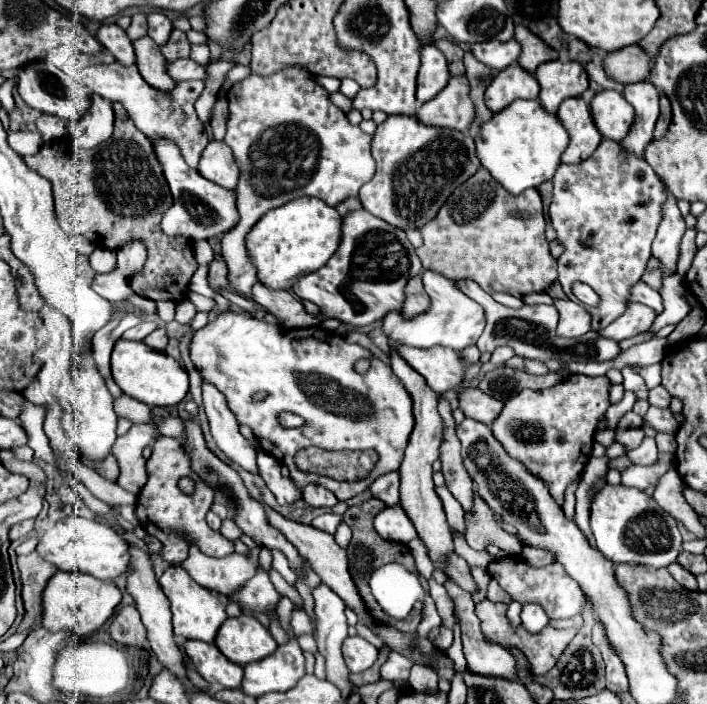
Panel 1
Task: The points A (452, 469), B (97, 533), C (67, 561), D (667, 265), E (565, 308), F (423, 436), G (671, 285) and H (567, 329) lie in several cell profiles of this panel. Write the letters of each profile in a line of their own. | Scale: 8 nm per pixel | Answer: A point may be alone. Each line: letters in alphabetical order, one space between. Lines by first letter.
A
B C
D
E H
F
G

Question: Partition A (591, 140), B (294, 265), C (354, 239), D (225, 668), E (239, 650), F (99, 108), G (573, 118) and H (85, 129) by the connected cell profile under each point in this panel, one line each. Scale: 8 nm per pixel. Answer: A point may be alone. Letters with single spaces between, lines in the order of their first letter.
A G
B
C
D
E
F H

